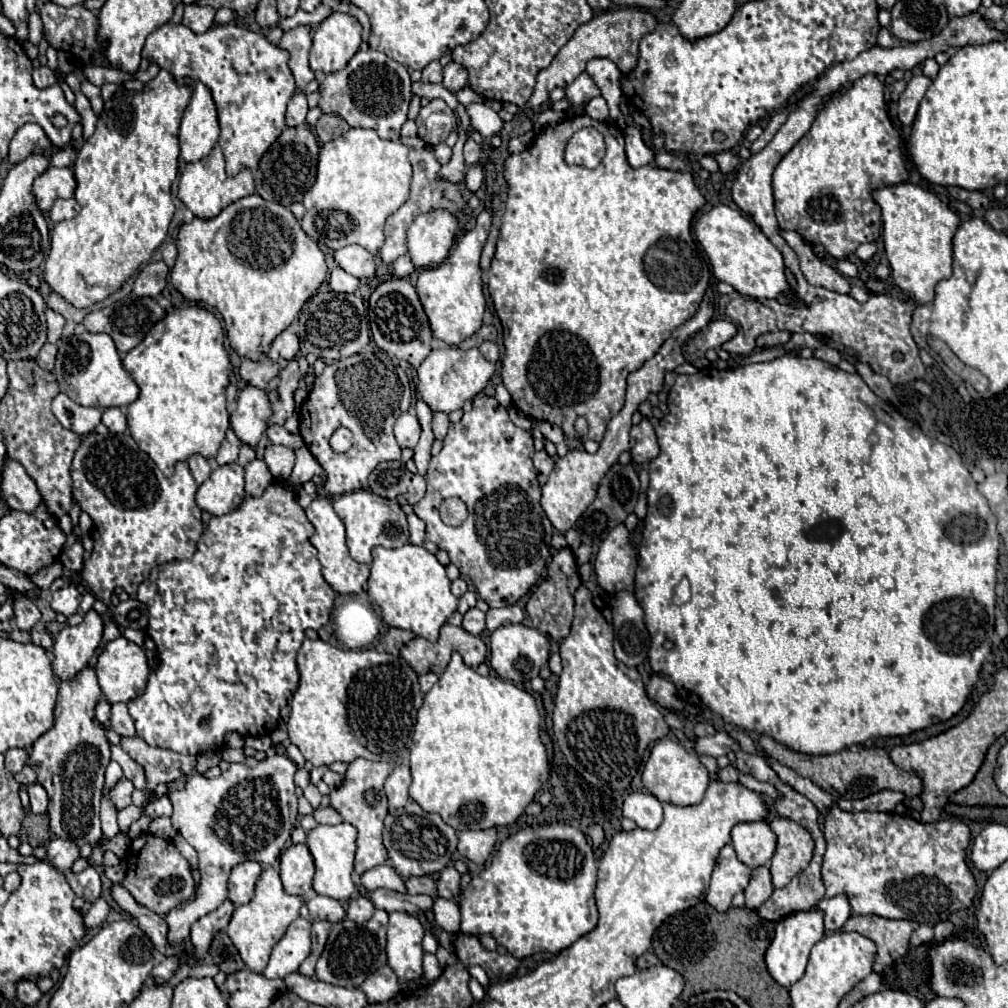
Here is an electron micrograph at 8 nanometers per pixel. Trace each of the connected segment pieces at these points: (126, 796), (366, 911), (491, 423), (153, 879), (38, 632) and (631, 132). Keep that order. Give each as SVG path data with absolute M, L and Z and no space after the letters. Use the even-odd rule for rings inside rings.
M120 779L120 781L114 785L114 789L110 789L110 793L108 793L110 803L112 803L118 811L124 809L124 807L128 807L128 805L132 803L132 801L130 801L132 791L134 791L132 781L128 781L128 779Z
M360 895L360 897L354 897L350 903L348 903L348 911L346 911L346 917L354 923L366 923L372 915L374 915L374 903Z
M480 393L472 399L472 411L464 413L458 423L450 423L442 449L432 457L426 473L428 491L424 499L414 505L414 513L426 521L426 541L436 543L448 553L460 575L468 575L472 579L478 597L484 599L490 607L514 605L538 581L542 569L546 567L546 559L550 557L550 539L554 527L540 507L540 485L536 479L536 469L532 465L534 453L534 439L530 431L516 427L510 421L508 411L494 397ZM456 495L462 495L462 501L468 505L470 515L460 527L448 527L440 521L438 507L442 499Z
M144 833L132 841L128 853L128 871L122 885L140 905L146 905L158 915L164 915L178 903L188 901L194 895L196 887L190 875L190 863L182 857L174 843L162 837L154 837L150 833Z
M32 629L30 635L32 635L32 643L34 643L34 645L40 645L40 647L44 647L44 649L52 647L52 643L54 643L52 637L50 637L46 631L42 631L42 629Z
M626 127L624 139L626 139L626 157L632 167L642 167L654 161L654 150L644 143L638 127Z

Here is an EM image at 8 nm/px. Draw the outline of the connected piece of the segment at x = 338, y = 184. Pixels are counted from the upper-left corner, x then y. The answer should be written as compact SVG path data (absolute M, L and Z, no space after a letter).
M350 129L346 135L322 145L316 183L306 191L306 197L302 201L306 207L306 215L300 219L300 225L308 237L330 251L338 251L346 245L360 245L376 255L384 245L382 229L386 219L408 199L410 179L412 165L408 161L408 147L402 141L380 139L372 129Z

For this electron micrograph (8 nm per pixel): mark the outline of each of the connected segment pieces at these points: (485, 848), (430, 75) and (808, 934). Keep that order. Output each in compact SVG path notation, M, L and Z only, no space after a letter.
M496 829L462 831L460 841L458 841L458 853L472 863L484 865L488 861L488 857L492 855L496 841L498 841Z
M432 61L424 71L422 79L428 83L442 83L442 65L438 61Z
M820 909L798 911L798 913L792 913L790 917L784 917L782 921L778 921L776 923L776 935L774 935L774 939L766 951L766 965L768 965L770 975L782 987L790 987L792 983L796 983L804 975L806 963L810 957L810 949L822 937L824 937L824 917L822 917Z

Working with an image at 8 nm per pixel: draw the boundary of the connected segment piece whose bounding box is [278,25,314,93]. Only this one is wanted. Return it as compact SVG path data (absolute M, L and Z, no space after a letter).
M298 25L290 31L286 31L278 43L280 49L286 49L290 53L290 71L296 81L296 91L304 93L306 85L314 79L314 71L308 67L308 51L312 47L312 27L310 25Z

